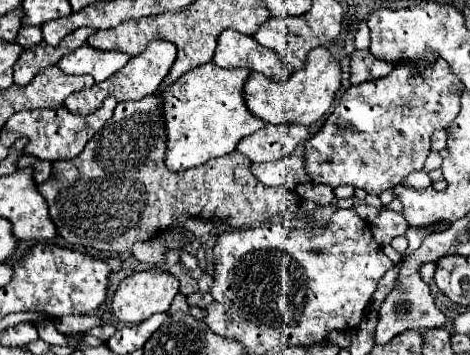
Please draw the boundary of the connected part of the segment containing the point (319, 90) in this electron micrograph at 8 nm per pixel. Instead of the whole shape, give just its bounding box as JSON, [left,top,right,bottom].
[244,47,342,125]

